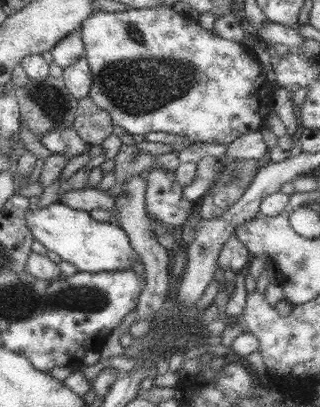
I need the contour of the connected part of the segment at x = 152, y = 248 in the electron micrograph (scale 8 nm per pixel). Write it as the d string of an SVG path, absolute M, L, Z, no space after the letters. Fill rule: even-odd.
M145 174L132 175L130 179L126 179L124 183L120 184L122 194L114 197L114 208L116 208L116 215L114 215L116 225L120 226L124 232L132 250L139 256L139 260L144 264L145 271L145 285L138 295L135 320L142 318L142 316L151 317L149 324L154 323L153 314L160 309L167 296L167 281L170 274L171 251L164 249L162 245L156 241L154 231L150 229L150 219L146 216L145 210L145 191L147 179Z

